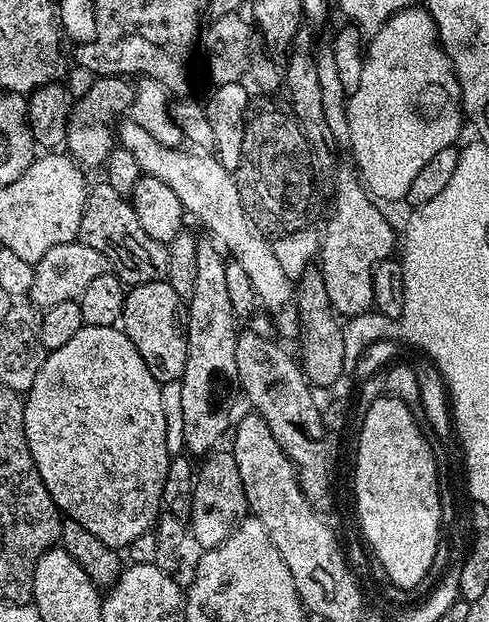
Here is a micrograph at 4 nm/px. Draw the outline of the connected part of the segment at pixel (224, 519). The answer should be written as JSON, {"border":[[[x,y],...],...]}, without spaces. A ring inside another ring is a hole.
{"border":[[[221,451],[206,455],[196,469],[197,481],[191,498],[187,532],[192,543],[194,540],[195,543],[201,544],[202,549],[220,544],[249,512],[249,503],[243,490],[243,478],[239,478],[239,466],[235,466],[232,451]]]}

